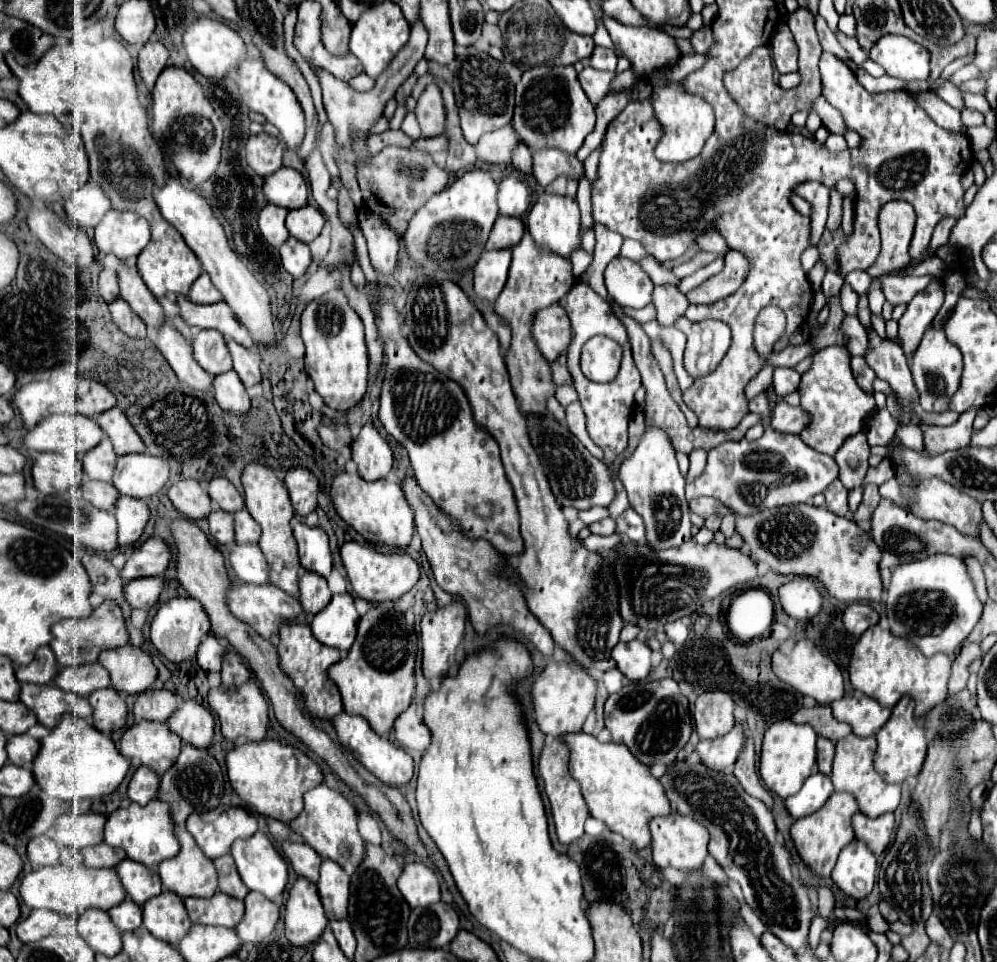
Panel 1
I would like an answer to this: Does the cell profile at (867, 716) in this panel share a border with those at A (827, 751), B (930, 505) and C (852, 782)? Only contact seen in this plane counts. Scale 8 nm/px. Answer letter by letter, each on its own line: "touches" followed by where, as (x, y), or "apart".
A: apart
B: apart
C: touches (861, 736)

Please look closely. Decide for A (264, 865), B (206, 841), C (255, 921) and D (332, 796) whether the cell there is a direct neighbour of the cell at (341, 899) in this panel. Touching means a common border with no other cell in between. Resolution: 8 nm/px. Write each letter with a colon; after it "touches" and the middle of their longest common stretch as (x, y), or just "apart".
A: apart
B: apart
C: apart
D: touches (333, 861)

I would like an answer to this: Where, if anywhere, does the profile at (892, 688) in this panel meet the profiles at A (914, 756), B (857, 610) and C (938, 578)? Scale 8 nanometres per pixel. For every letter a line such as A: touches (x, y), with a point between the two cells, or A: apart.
A: touches (913, 705)
B: touches (868, 628)
C: touches (906, 640)

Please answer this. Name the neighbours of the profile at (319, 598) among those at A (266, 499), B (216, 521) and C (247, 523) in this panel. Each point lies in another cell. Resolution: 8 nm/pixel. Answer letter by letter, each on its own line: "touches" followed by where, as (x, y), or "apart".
A: touches (297, 583)
B: apart
C: apart

